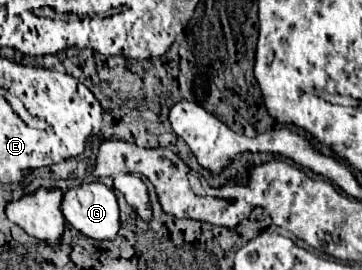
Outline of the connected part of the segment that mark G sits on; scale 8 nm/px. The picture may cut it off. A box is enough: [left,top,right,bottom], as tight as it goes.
[62,182,120,242]

